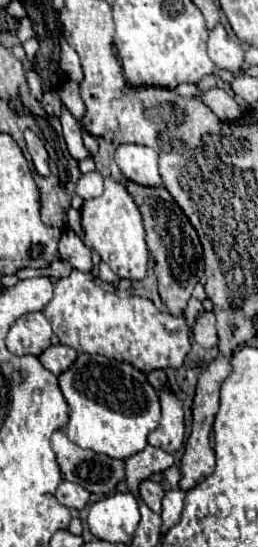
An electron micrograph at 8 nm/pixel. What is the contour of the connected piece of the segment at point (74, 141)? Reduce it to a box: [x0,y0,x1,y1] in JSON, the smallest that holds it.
[61,107,91,161]

